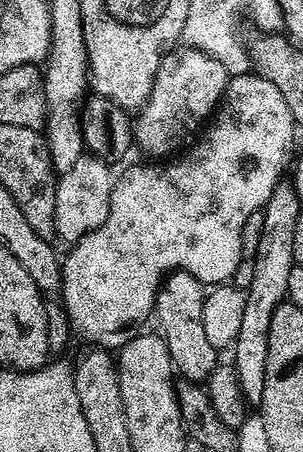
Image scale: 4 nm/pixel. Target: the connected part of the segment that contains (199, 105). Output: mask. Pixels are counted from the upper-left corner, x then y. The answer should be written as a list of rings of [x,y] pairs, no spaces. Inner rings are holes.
[[[185,44],[169,49],[158,64],[154,88],[150,88],[150,96],[134,120],[134,142],[138,150],[140,146],[141,152],[149,154],[152,160],[175,155],[193,137],[191,134],[213,117],[224,97],[229,77],[226,68],[204,51]]]

